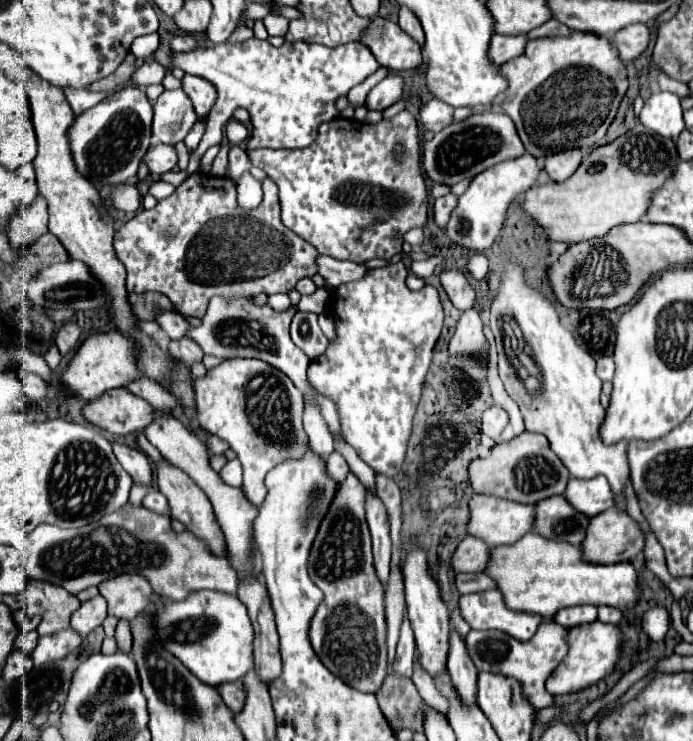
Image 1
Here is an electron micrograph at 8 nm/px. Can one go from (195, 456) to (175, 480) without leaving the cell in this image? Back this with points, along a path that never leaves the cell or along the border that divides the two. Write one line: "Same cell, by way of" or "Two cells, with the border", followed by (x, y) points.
Two cells, with the border (167, 460), (173, 463), (173, 466), (184, 470), (185, 474), (188, 474), (189, 478), (192, 478), (193, 482), (196, 482), (197, 485)

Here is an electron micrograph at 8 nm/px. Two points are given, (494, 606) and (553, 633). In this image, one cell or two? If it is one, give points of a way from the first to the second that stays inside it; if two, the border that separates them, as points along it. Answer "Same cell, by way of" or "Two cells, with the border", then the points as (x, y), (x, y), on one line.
Two cells, with the border (481, 631), (490, 629), (503, 631), (514, 637), (514, 639), (518, 639), (518, 641), (526, 642), (536, 634), (538, 627), (543, 623), (544, 619)

